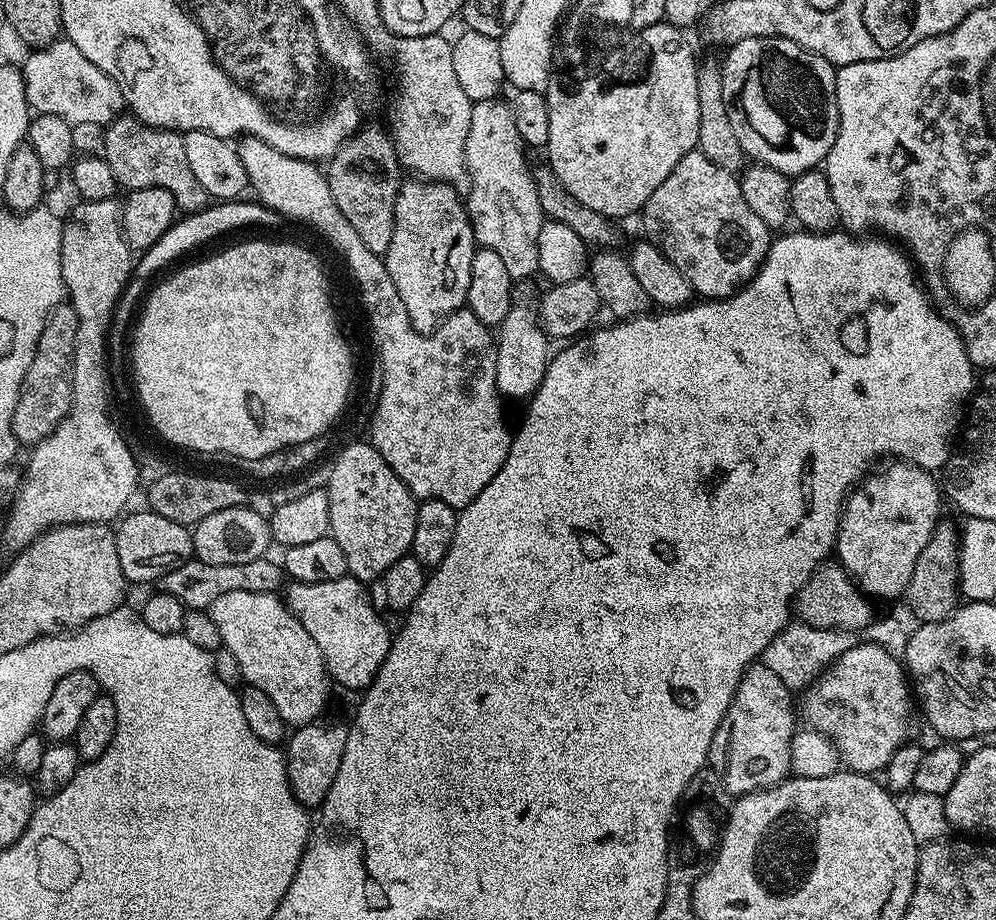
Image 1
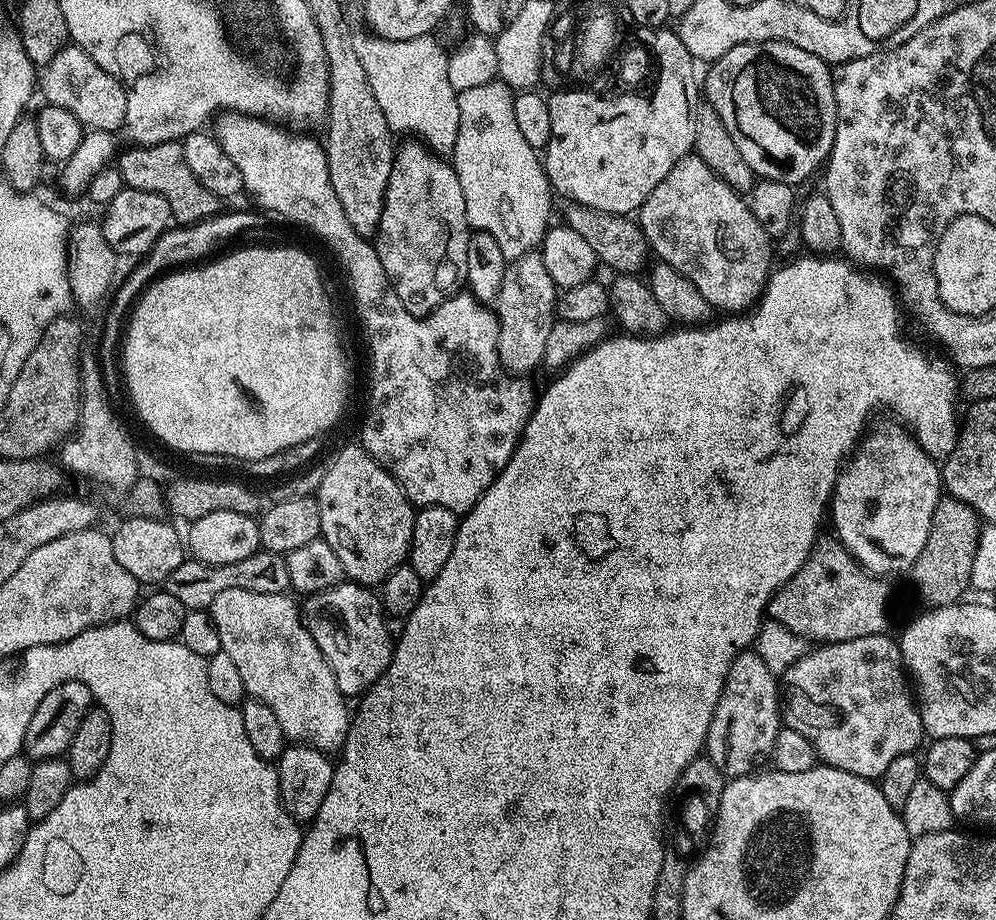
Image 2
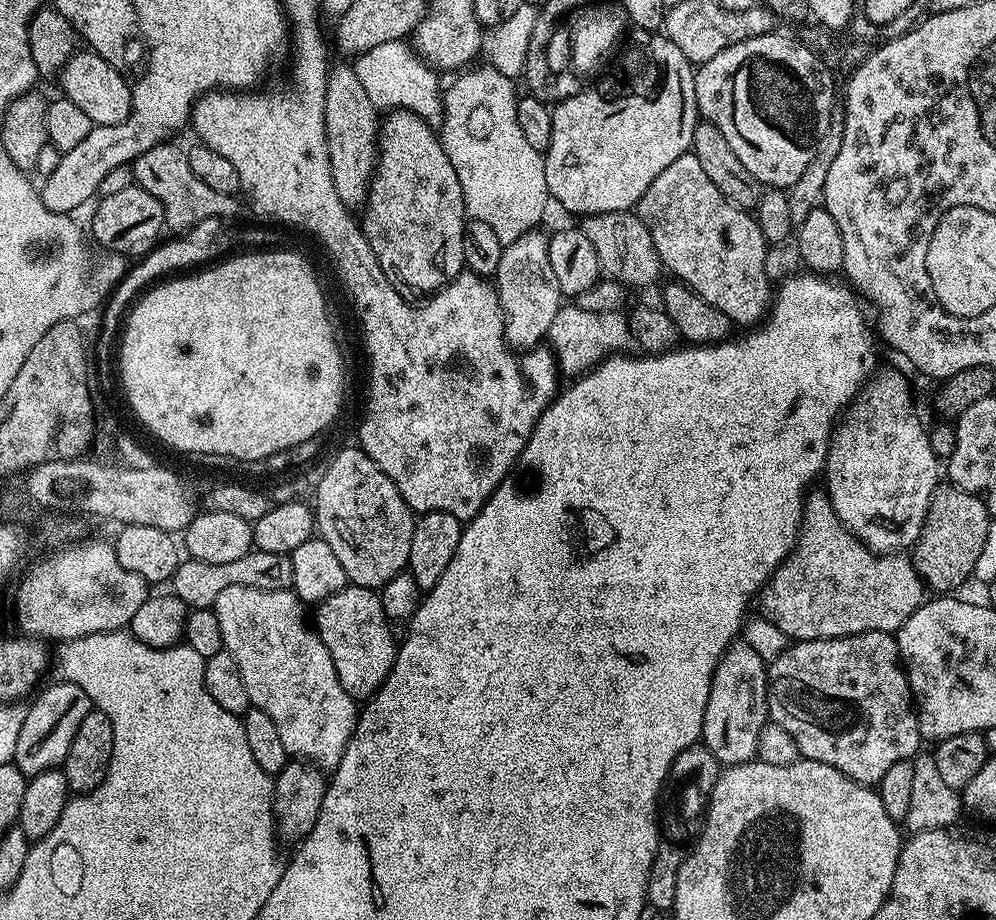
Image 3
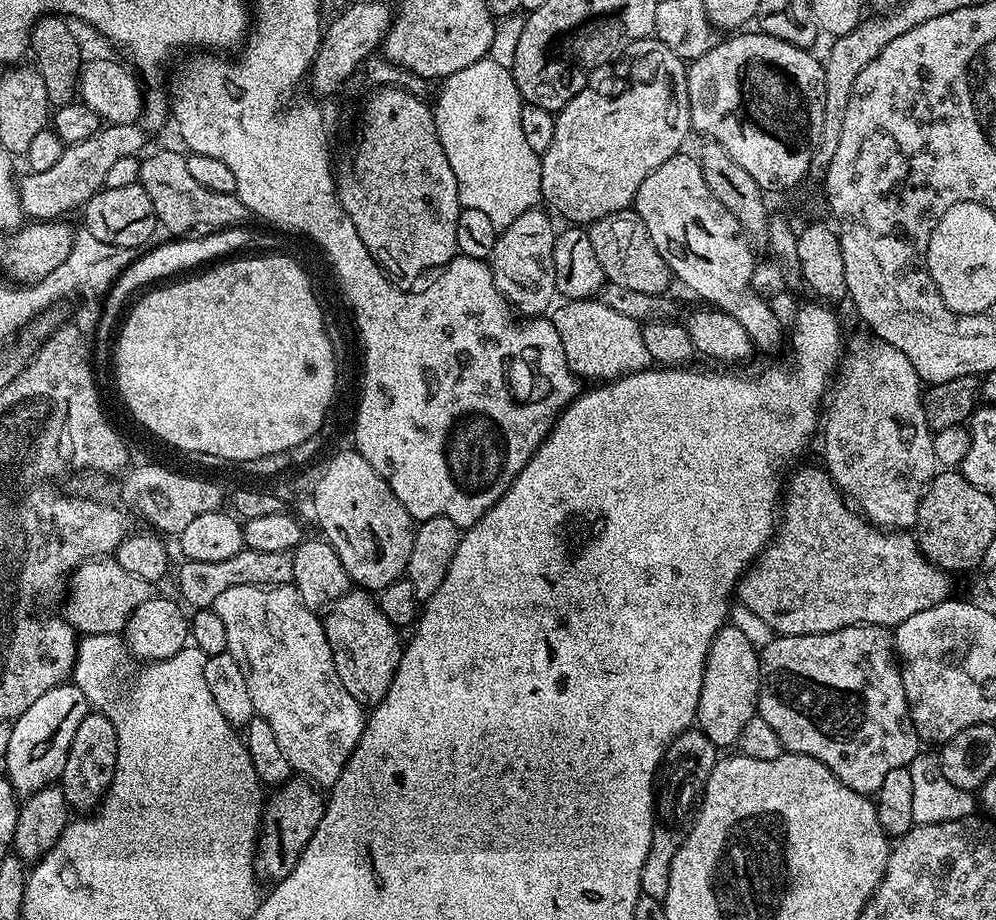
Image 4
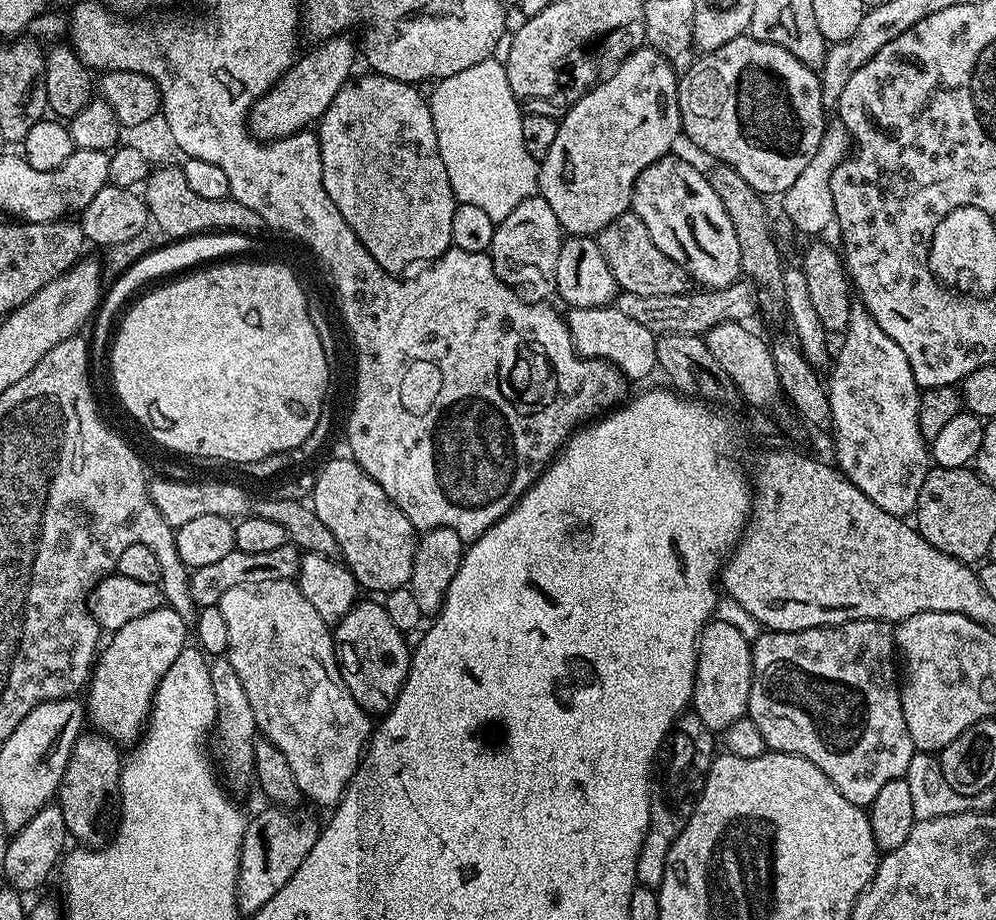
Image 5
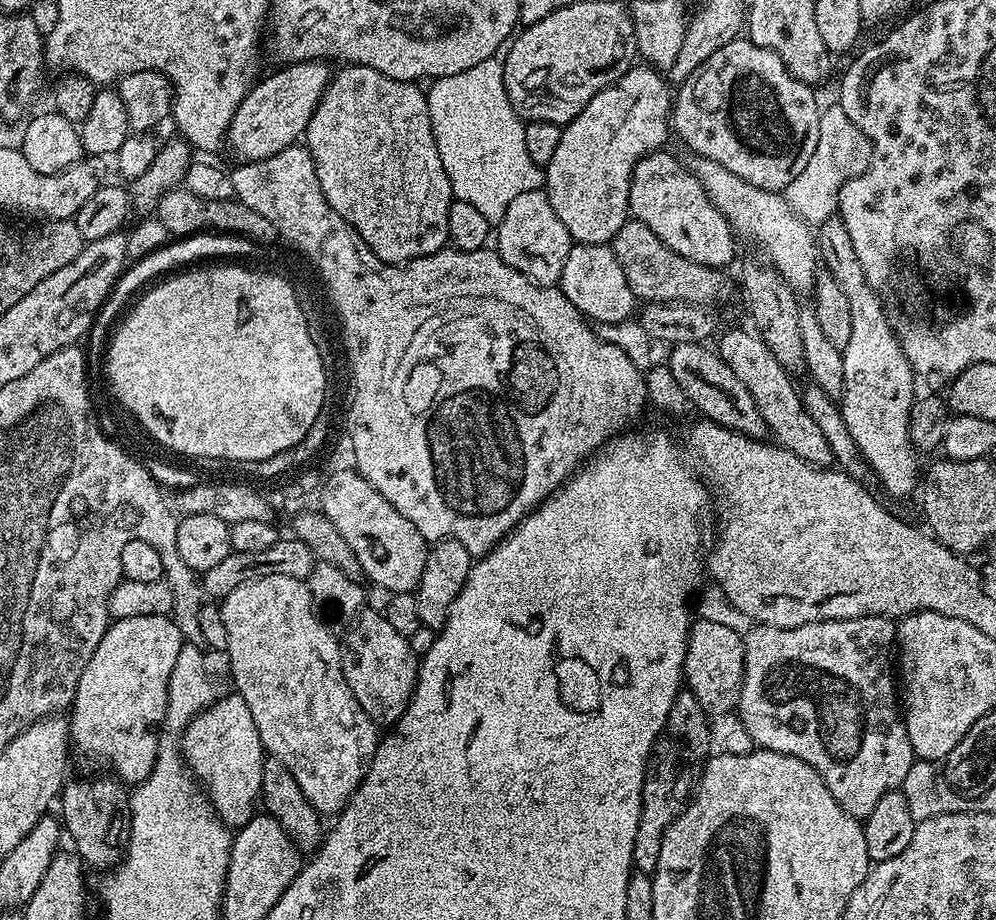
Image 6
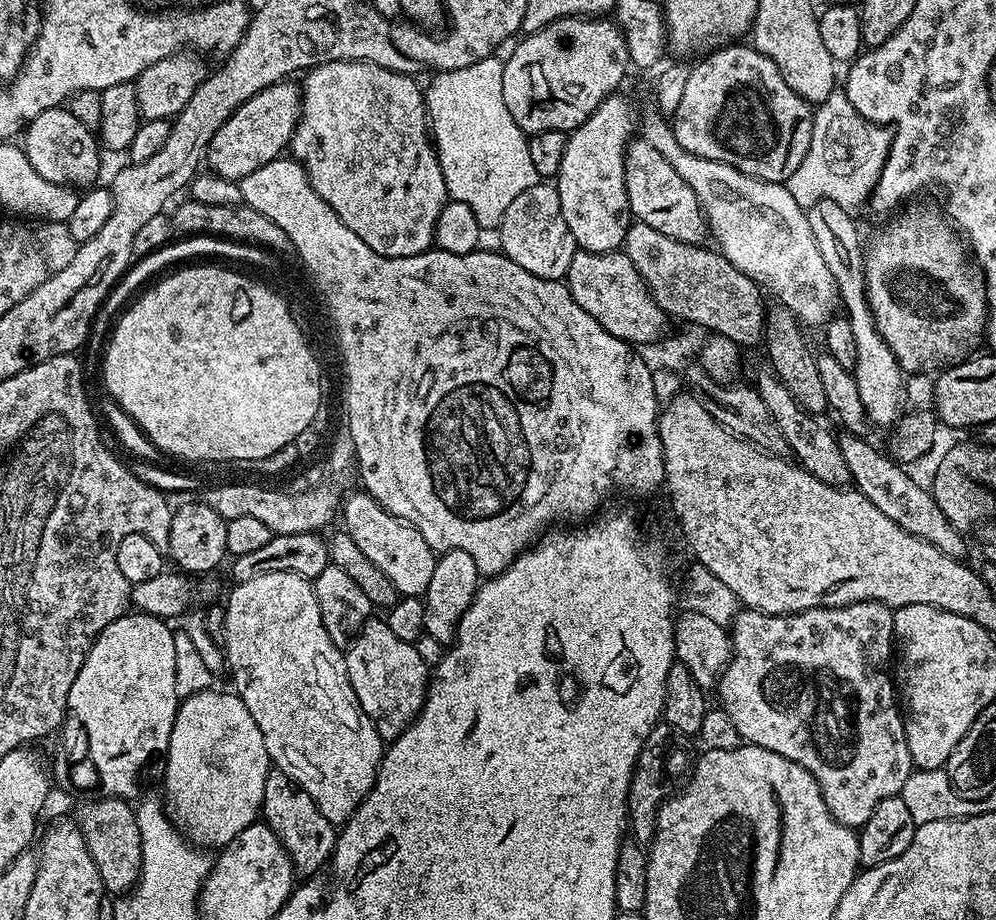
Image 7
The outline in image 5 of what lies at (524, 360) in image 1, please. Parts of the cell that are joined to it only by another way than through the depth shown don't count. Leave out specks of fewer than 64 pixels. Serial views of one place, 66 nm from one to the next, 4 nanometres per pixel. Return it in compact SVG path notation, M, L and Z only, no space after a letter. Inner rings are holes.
M538 194L526 198L526 202L518 202L514 210L510 210L507 218L495 225L490 255L492 265L506 282L524 300L544 302L556 291L556 267L562 243L562 229L554 210L550 210L550 202Z

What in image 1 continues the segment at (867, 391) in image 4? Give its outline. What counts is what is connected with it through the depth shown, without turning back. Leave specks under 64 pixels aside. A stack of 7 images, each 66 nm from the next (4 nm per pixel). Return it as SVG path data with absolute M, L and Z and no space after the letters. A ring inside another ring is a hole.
M907 462L889 464L892 465L881 472L873 471L865 475L849 492L848 499L844 501L844 511L840 514L840 529L836 535L834 552L838 563L847 570L865 596L892 602L903 597L910 582L910 574L914 574L914 562L918 562L918 554L922 554L926 542L930 542L932 531L941 519L942 488L929 469Z

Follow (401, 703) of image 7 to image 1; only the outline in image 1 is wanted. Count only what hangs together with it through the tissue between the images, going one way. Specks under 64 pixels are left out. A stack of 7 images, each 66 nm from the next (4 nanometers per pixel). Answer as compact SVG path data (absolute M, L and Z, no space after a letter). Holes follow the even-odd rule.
M346 575L330 582L292 582L282 592L284 603L296 615L298 622L306 626L306 634L314 638L314 646L318 646L322 654L329 677L335 683L337 680L344 688L357 690L372 685L372 679L378 674L390 650L393 637L386 628L383 615L376 613L376 608L364 588L367 587L356 577Z

